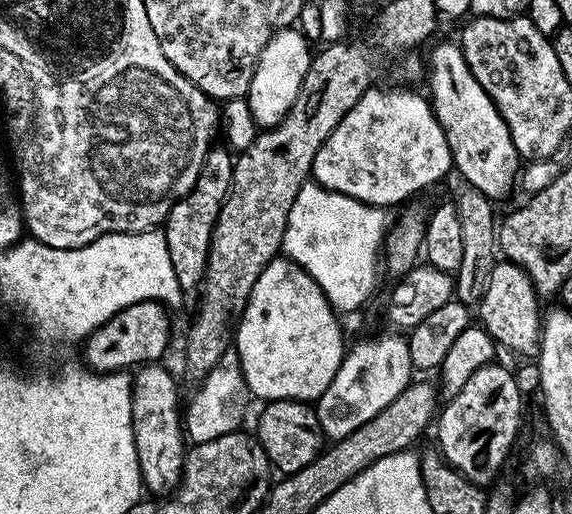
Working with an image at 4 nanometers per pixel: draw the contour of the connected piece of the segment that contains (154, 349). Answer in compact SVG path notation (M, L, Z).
M152 300L138 302L117 312L85 339L82 349L87 357L86 365L96 372L123 372L162 359L159 357L166 352L167 345L171 342L171 318L167 315L167 310L164 303Z

